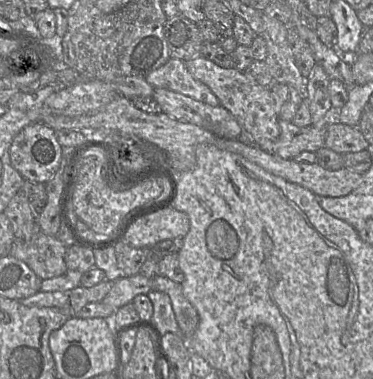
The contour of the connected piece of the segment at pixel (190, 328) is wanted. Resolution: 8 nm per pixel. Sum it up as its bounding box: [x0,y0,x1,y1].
[152,275,199,338]

